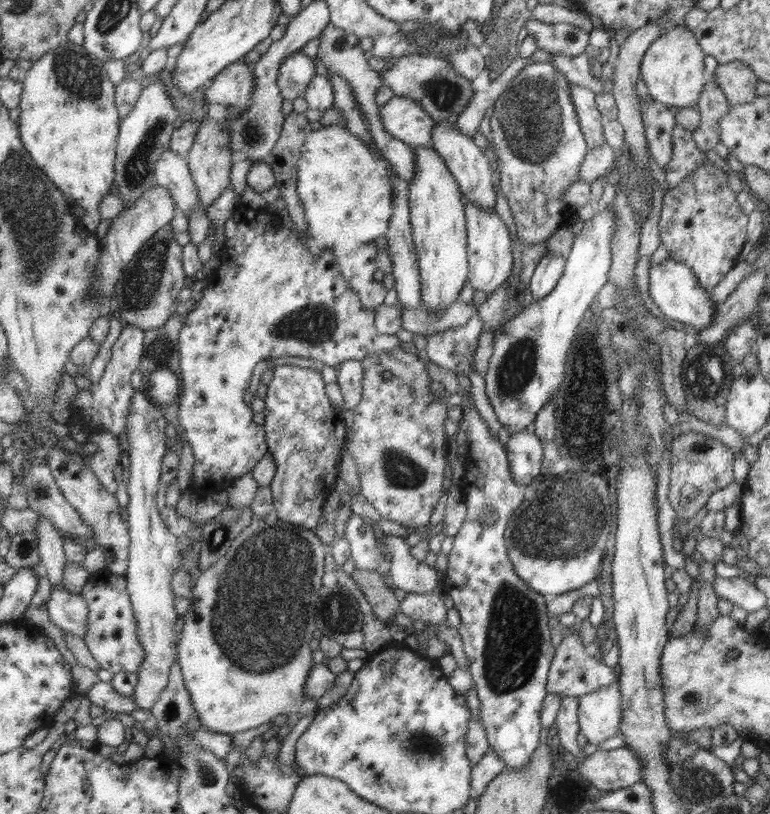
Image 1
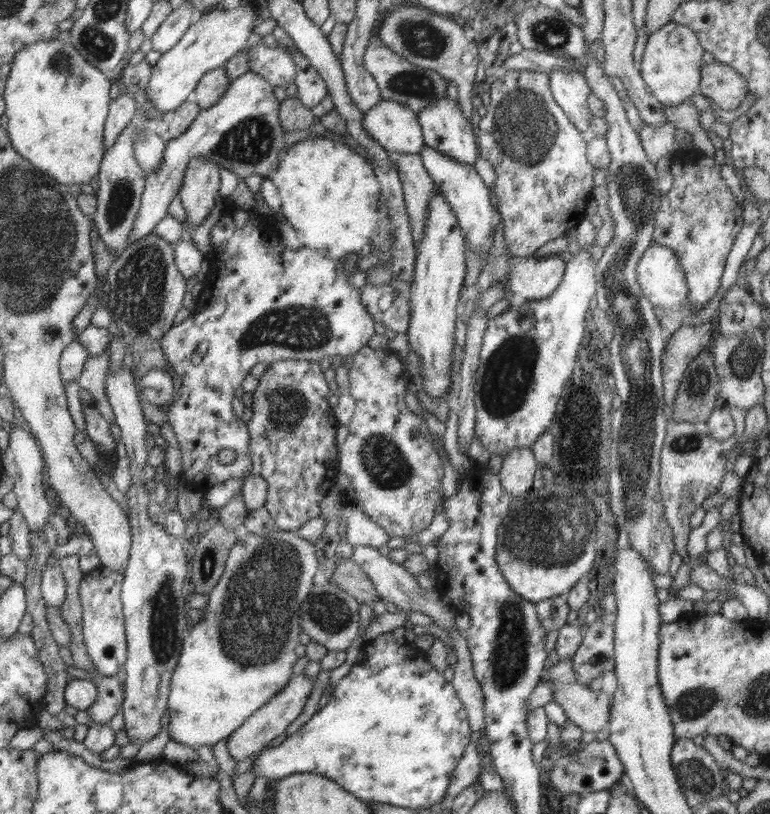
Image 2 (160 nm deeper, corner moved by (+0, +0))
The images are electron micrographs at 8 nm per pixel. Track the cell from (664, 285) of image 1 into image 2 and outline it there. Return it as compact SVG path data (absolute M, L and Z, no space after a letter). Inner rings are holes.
M652 243L642 253L635 271L642 295L654 307L666 309L689 303L684 269L667 246Z

